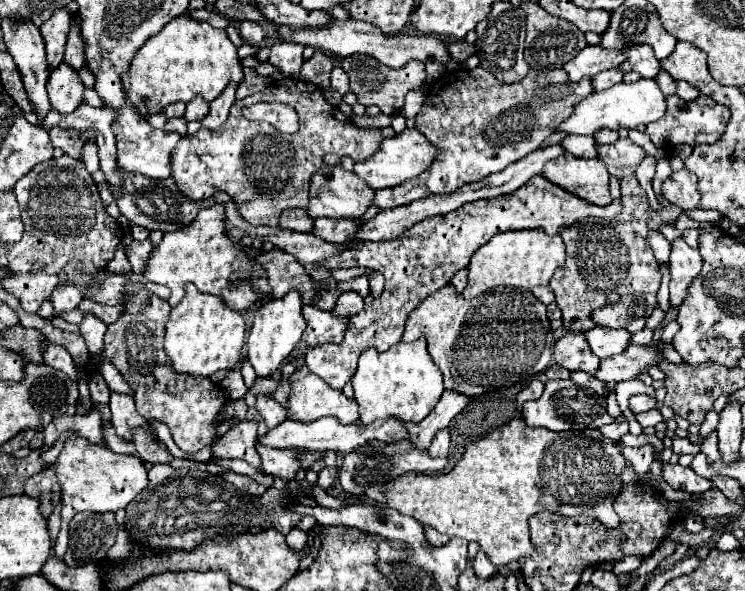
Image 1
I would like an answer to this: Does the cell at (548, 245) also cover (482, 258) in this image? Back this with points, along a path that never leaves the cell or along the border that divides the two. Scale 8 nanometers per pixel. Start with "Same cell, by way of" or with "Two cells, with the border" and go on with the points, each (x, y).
Same cell, by way of (530, 258)

